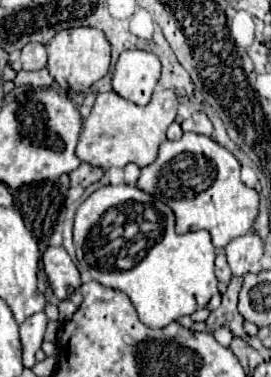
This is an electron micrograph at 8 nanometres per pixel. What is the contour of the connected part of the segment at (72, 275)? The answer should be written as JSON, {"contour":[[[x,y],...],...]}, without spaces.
{"contour":[[[49,246],[43,254],[43,268],[57,300],[67,300],[81,286],[81,276],[63,246]]]}

